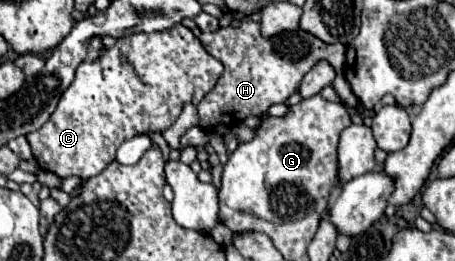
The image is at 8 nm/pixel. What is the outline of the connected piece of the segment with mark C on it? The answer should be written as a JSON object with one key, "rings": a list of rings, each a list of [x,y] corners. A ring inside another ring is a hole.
{"rings":[[[184,25],[154,33],[150,47],[154,47],[158,67],[162,67],[150,83],[138,79],[138,71],[134,71],[134,63],[126,59],[126,51],[106,51],[100,61],[84,61],[78,65],[76,79],[62,93],[50,123],[26,135],[40,169],[52,171],[58,177],[76,175],[90,179],[98,175],[114,161],[120,143],[140,133],[162,133],[168,129],[180,115],[182,105],[188,101],[198,105],[224,71],[222,63],[212,57],[202,41]],[[124,61],[128,65],[124,65]],[[126,67],[132,69],[132,73],[124,73]]]}

